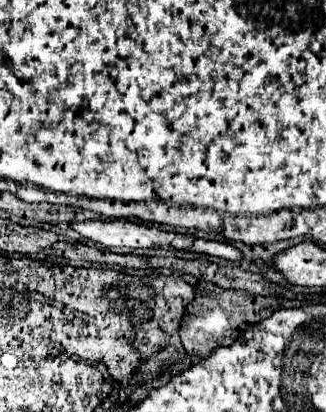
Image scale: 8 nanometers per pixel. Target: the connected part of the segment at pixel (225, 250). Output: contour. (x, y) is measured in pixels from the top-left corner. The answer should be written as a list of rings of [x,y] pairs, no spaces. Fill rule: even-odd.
[[[193,237],[193,249],[197,253],[205,253],[205,255],[213,255],[213,257],[221,257],[221,259],[229,259],[233,263],[241,261],[243,259],[243,253],[227,243],[227,241],[207,241],[207,239],[199,239],[199,237]]]

